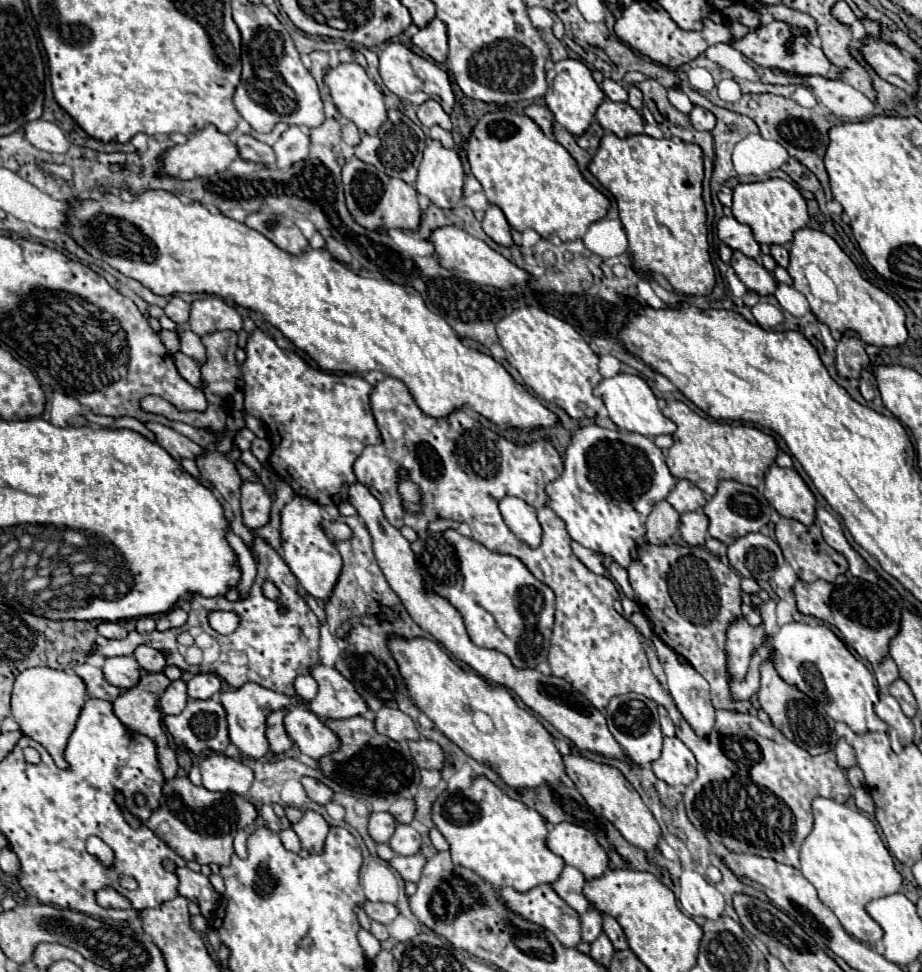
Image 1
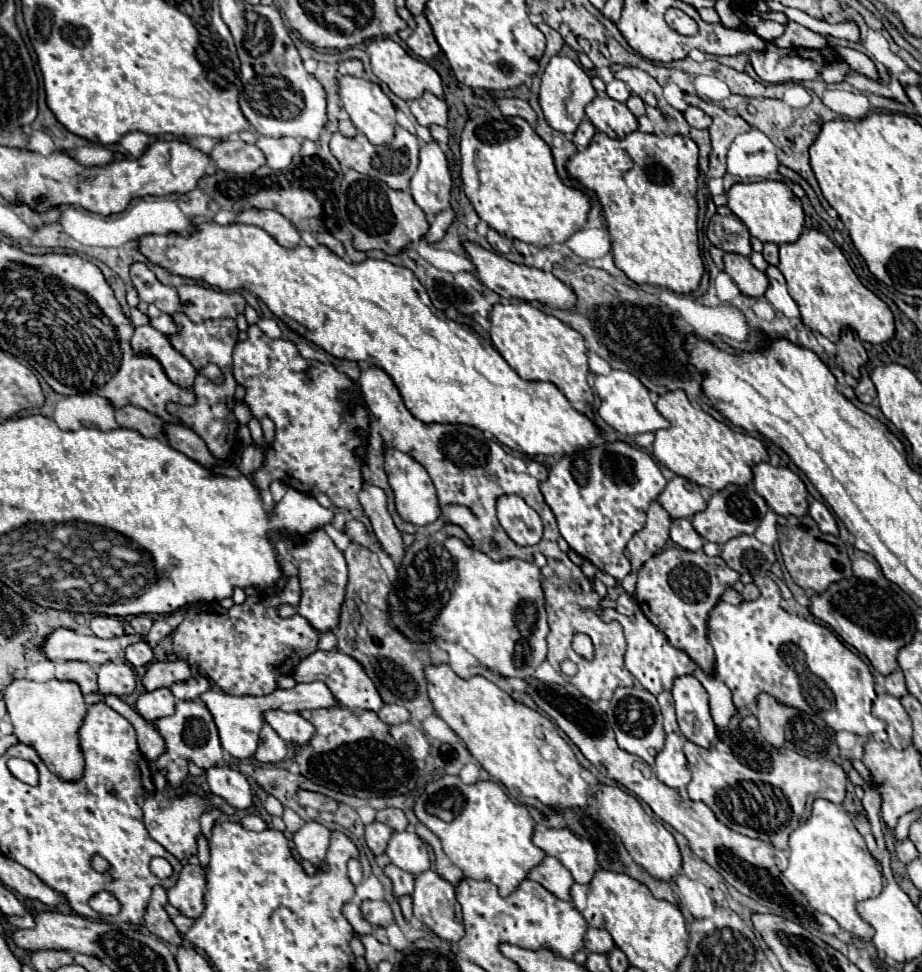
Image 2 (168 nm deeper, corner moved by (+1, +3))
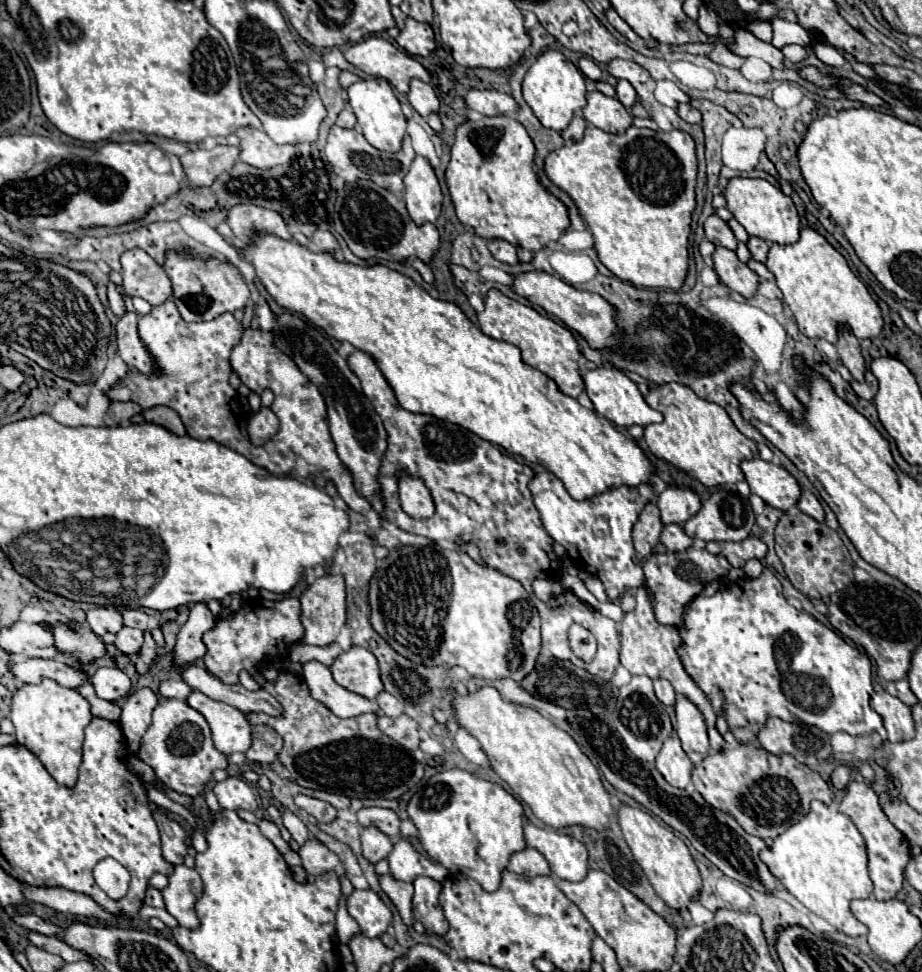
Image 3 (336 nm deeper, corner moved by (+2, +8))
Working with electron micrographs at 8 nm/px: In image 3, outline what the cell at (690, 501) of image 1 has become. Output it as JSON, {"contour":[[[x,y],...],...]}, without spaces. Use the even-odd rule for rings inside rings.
{"contour":[[[668,486],[658,496],[656,506],[660,508],[664,524],[684,524],[688,518],[692,518],[700,510],[702,502],[694,490],[680,488],[680,486]]]}

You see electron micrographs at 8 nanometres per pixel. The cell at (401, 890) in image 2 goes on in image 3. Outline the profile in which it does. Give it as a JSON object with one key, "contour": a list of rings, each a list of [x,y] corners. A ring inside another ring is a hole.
{"contour":[[[382,874],[380,876],[380,886],[386,892],[386,896],[392,900],[392,904],[398,908],[404,924],[412,924],[414,916],[412,916],[412,894],[414,888],[410,882],[400,882],[396,878],[392,878],[392,874]]]}

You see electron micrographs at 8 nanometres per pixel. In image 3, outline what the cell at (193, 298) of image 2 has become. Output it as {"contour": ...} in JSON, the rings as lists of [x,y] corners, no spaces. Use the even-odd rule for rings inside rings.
{"contour":[[[168,252],[166,264],[164,264],[164,270],[174,286],[172,302],[178,306],[178,310],[186,322],[212,320],[224,312],[234,312],[234,310],[240,310],[246,306],[246,302],[250,298],[250,290],[234,266],[222,264],[218,260],[204,262],[204,260],[190,258],[186,254],[188,252],[184,252],[184,254]]]}

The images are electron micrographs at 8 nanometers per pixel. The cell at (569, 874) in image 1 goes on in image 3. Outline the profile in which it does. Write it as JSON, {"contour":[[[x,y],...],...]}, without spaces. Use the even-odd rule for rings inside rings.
{"contour":[[[524,848],[522,852],[512,854],[508,870],[532,878],[532,876],[550,876],[552,870],[548,866],[548,860],[534,848]]]}

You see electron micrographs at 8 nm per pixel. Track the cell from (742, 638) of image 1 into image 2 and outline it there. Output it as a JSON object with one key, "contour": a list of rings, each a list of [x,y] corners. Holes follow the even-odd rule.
{"contour":[[[769,575],[759,577],[759,591],[757,599],[741,601],[739,605],[719,601],[707,619],[707,639],[715,651],[715,677],[731,689],[737,711],[757,703],[761,693],[769,693],[783,705],[821,717],[833,731],[851,731],[868,737],[884,730],[885,723],[871,713],[876,693],[874,677],[867,663],[859,655],[851,653],[827,627],[783,611],[779,605],[781,591]]]}

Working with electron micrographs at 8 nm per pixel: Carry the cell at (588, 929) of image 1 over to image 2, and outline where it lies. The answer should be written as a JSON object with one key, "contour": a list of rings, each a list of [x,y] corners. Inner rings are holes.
{"contour":[[[589,927],[589,929],[587,929],[587,935],[585,935],[585,947],[587,947],[589,953],[609,955],[615,945],[613,945],[613,939],[611,939],[611,935],[609,935],[607,931]]]}

